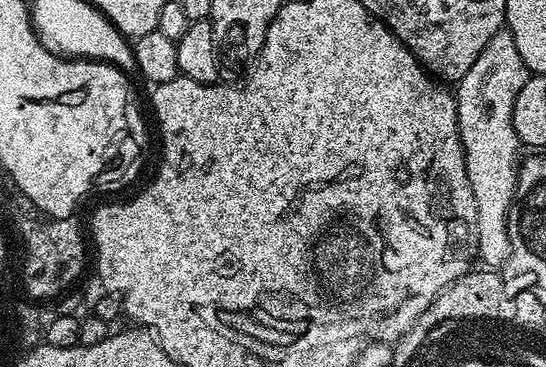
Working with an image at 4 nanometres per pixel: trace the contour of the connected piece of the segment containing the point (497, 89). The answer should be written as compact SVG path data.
M501 29L490 37L486 49L478 53L478 61L470 65L470 73L462 77L455 88L458 109L458 133L466 157L466 177L470 177L470 189L474 189L474 205L478 209L478 259L485 268L500 269L509 262L512 250L508 236L508 210L516 192L516 173L520 169L522 144L514 133L512 114L514 97L530 77L514 37Z

